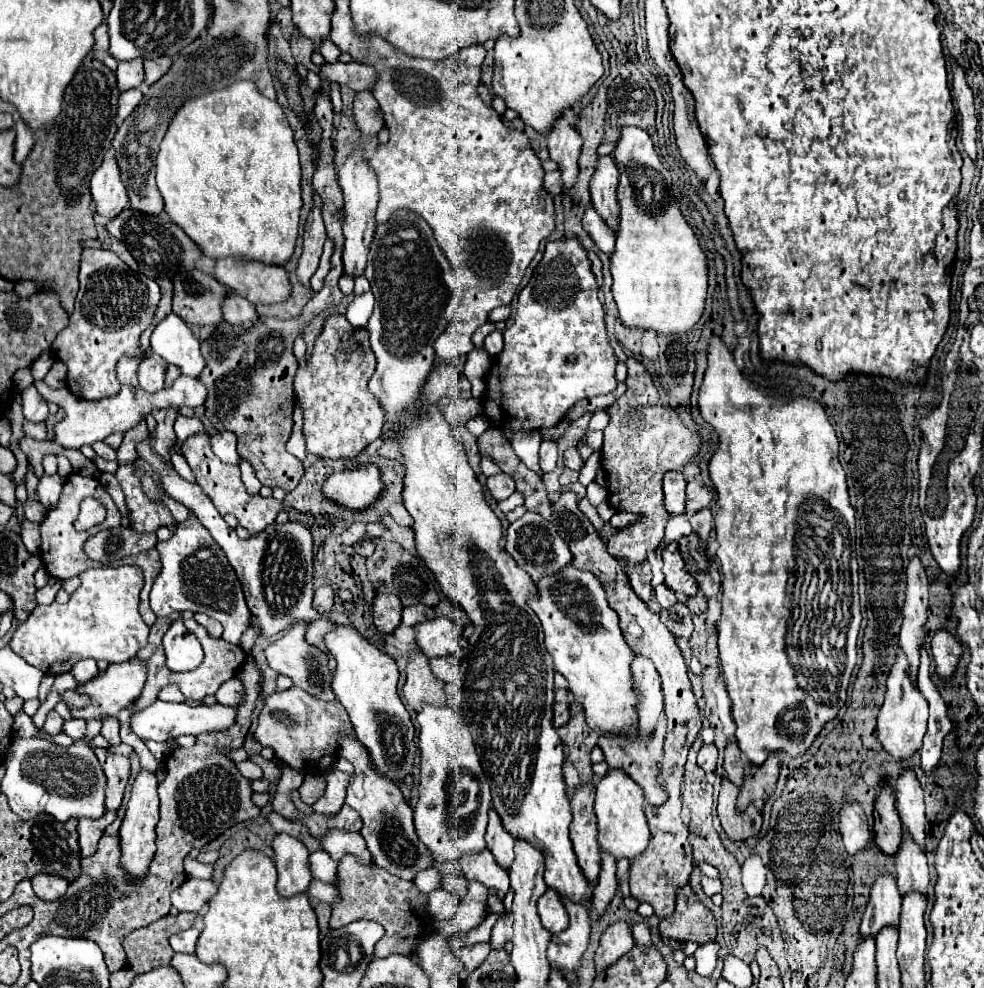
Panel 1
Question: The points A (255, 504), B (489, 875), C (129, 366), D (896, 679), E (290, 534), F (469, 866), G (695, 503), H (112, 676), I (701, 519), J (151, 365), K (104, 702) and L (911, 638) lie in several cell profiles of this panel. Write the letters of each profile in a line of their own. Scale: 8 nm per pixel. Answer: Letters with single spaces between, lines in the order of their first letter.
A
B F
C
D
E
G
H K
I
J
L

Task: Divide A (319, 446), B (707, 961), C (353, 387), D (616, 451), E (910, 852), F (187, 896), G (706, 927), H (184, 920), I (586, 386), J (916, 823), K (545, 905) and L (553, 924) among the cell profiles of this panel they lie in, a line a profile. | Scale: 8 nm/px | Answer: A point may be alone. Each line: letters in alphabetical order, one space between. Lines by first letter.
A C
B
D
E
F
G
H
I
J
K L

